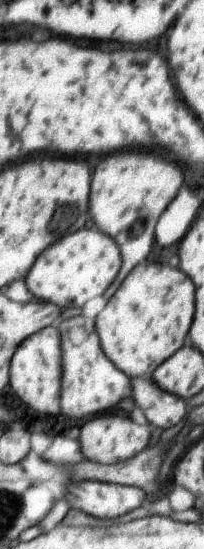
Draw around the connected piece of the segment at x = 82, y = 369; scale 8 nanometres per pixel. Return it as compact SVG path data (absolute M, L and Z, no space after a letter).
M78 315L59 323L60 333L64 333L64 397L60 397L60 405L64 405L64 409L59 413L70 419L110 411L132 391L131 378L103 353L92 320Z

